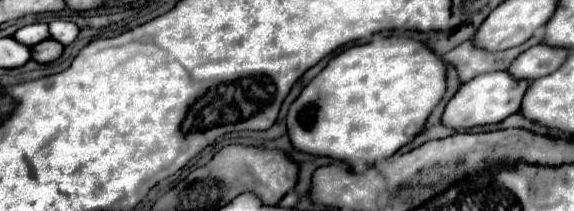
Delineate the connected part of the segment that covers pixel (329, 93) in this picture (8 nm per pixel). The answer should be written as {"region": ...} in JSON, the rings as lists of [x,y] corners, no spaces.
{"region":[[[374,35],[374,39],[366,45],[352,45],[344,51],[340,51],[338,55],[334,55],[328,65],[302,89],[300,97],[290,105],[290,111],[288,111],[288,135],[292,139],[292,145],[298,149],[298,151],[304,151],[304,153],[312,153],[312,155],[328,155],[328,157],[334,157],[334,159],[340,159],[340,161],[346,161],[350,165],[358,165],[358,163],[374,163],[378,159],[386,159],[390,155],[394,155],[400,147],[404,147],[406,143],[410,143],[426,125],[430,113],[434,111],[434,107],[442,101],[446,93],[446,63],[442,61],[440,55],[436,55],[428,45],[424,45],[422,41],[418,39],[412,39],[412,37],[406,37],[406,35]]]}

